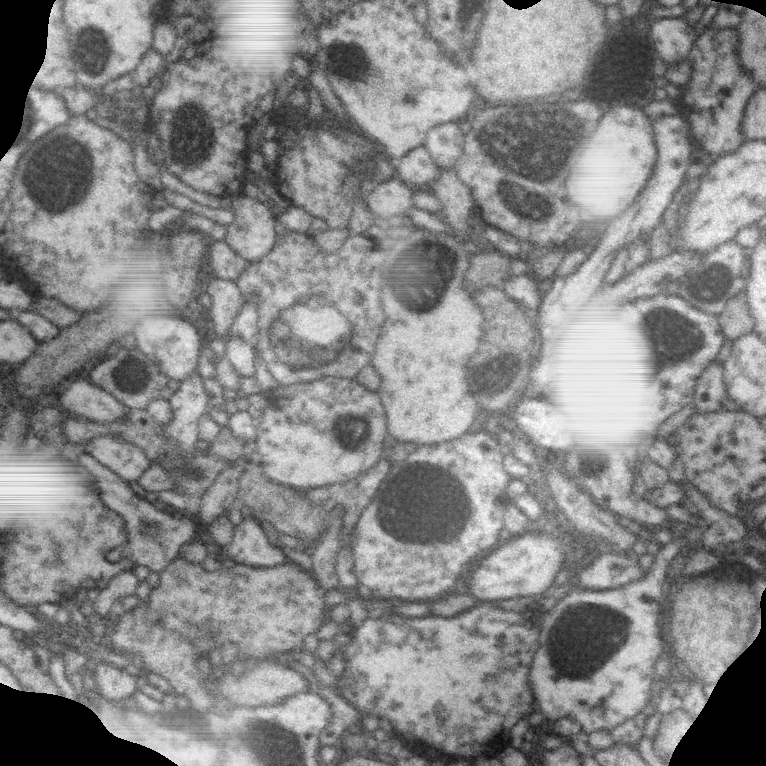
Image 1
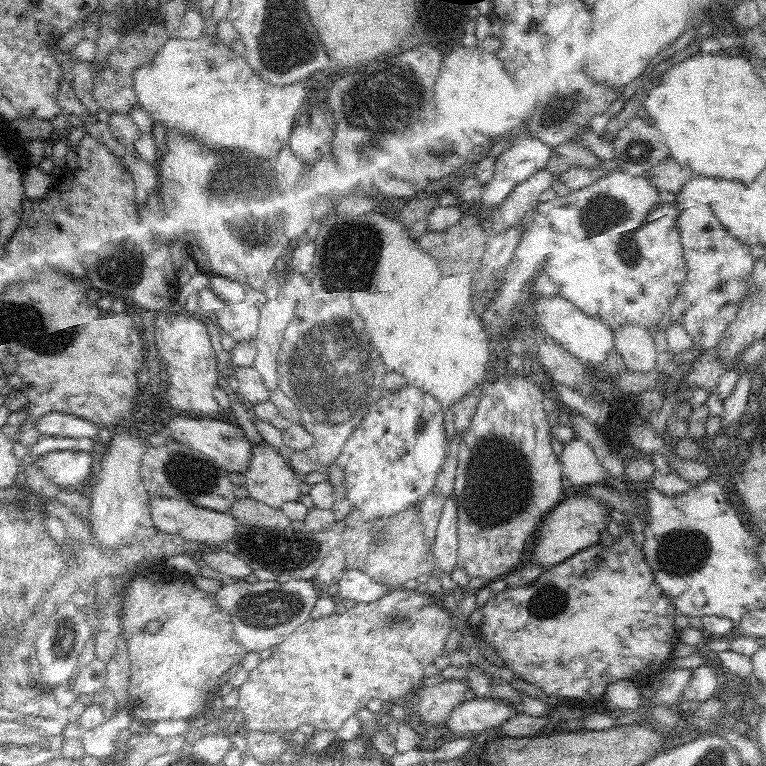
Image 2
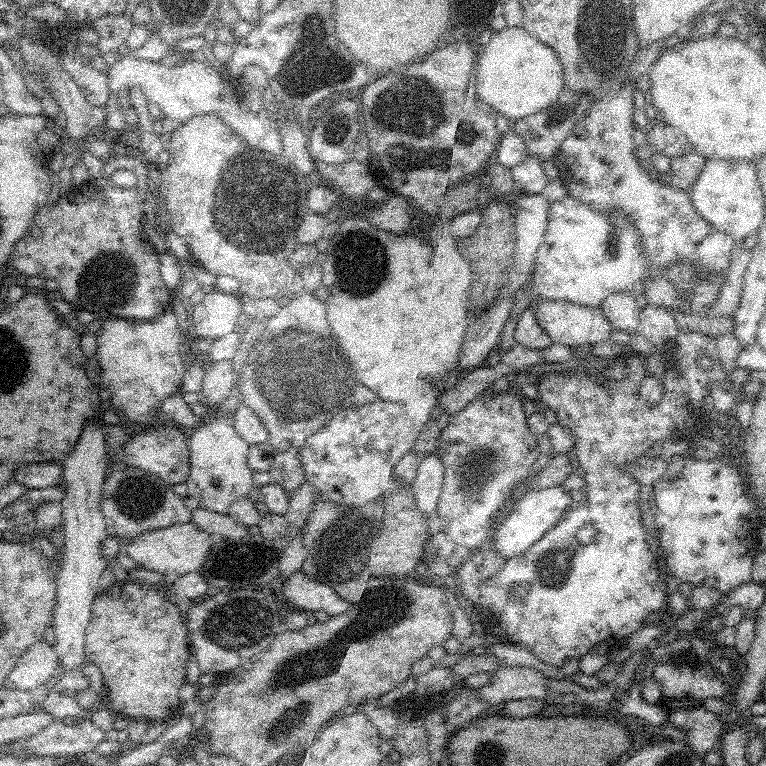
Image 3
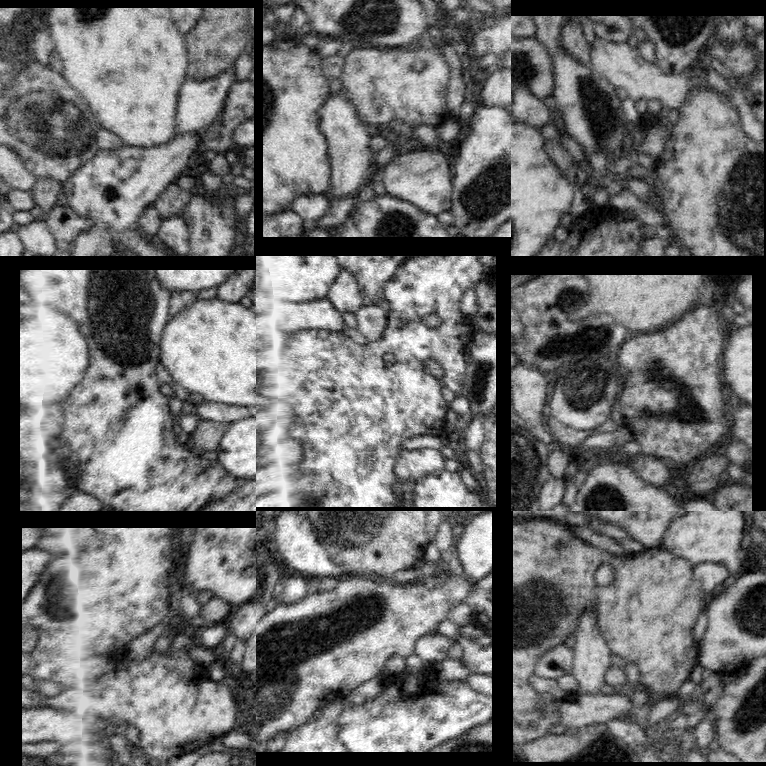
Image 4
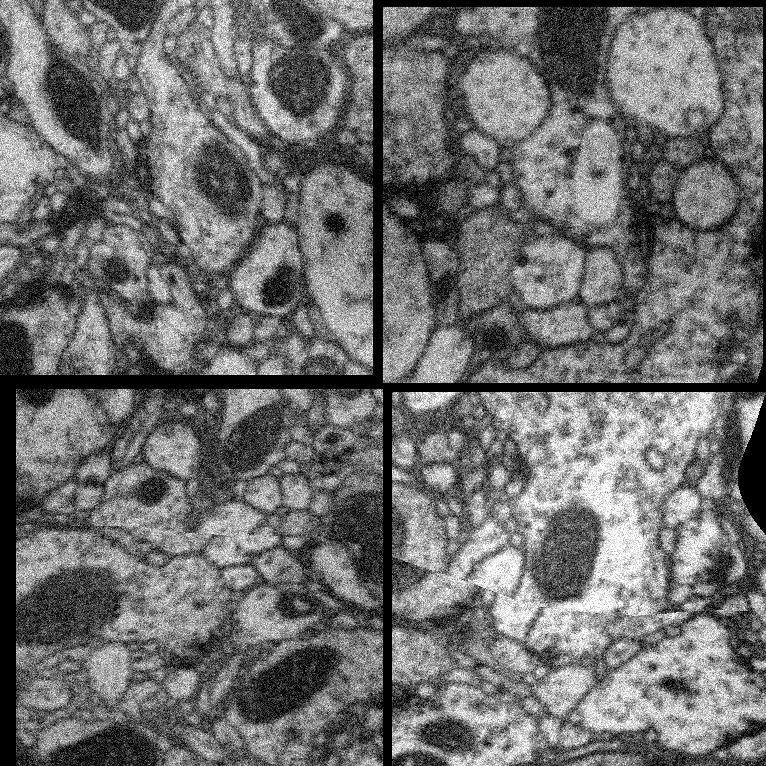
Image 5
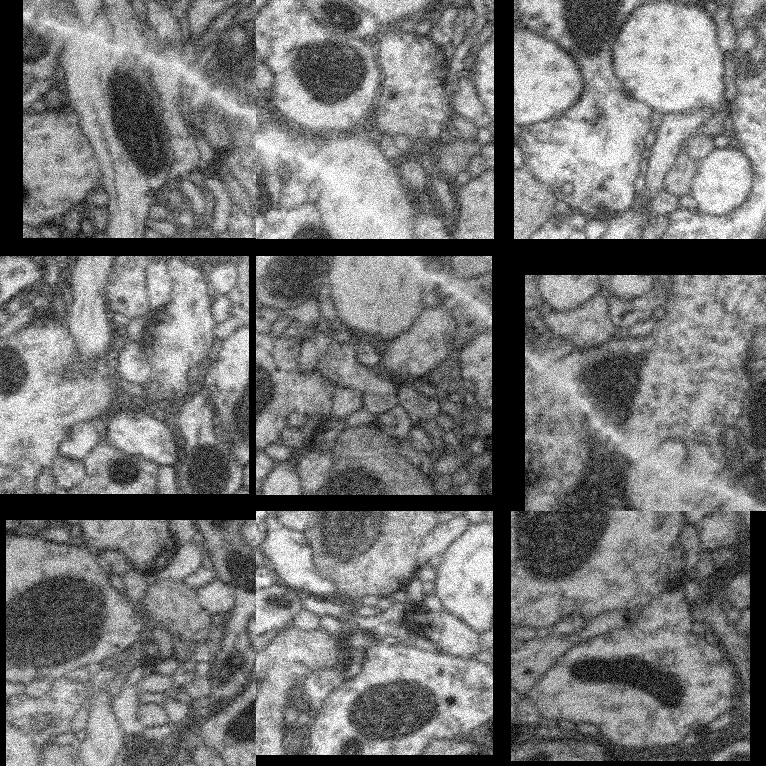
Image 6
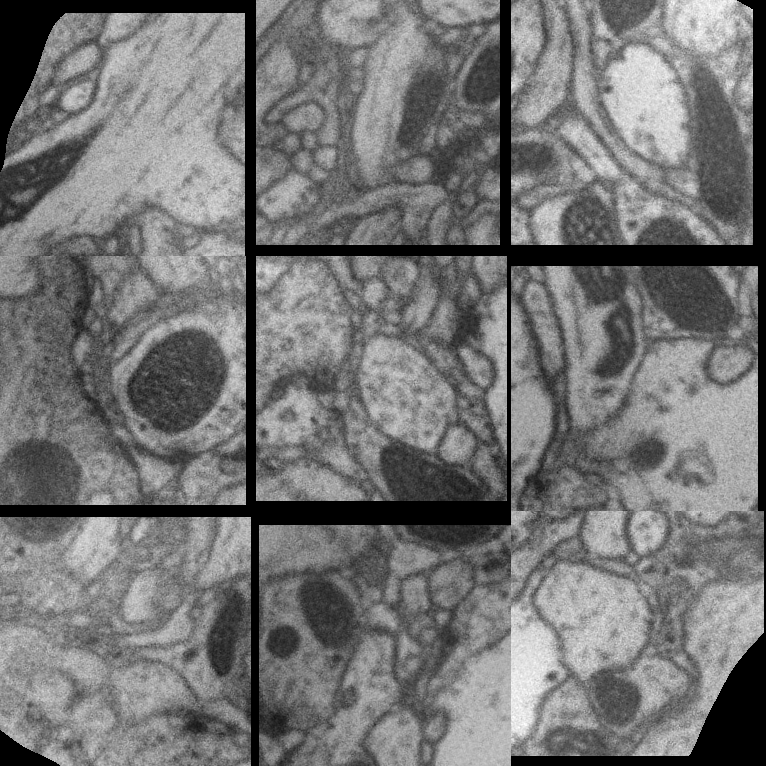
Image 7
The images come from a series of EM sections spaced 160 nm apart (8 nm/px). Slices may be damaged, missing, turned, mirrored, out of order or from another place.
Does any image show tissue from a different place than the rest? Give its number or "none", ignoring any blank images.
7

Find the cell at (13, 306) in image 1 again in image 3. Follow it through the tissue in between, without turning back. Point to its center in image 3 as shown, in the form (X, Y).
(33, 477)

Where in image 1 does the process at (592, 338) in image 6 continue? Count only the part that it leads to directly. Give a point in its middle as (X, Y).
(545, 422)

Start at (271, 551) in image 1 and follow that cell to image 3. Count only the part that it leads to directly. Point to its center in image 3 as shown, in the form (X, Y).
(307, 594)

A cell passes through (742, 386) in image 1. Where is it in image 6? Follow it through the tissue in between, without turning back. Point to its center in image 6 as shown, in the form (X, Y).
(723, 182)

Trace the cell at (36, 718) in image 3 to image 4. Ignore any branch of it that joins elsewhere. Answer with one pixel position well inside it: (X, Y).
(581, 711)

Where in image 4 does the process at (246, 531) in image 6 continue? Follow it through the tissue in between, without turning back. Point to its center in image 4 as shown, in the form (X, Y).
(714, 528)

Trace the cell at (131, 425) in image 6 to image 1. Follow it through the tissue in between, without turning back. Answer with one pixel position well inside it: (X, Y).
(174, 345)

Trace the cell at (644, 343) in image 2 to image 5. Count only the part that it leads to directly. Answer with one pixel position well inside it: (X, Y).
(603, 278)

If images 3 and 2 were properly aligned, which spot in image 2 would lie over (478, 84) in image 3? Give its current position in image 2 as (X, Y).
(442, 108)

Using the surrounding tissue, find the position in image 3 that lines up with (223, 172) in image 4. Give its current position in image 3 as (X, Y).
(493, 392)

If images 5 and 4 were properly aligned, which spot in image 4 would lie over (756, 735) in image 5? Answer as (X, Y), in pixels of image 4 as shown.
(224, 747)

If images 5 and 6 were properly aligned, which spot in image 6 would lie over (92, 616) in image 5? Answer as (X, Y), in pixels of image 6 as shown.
(69, 635)

